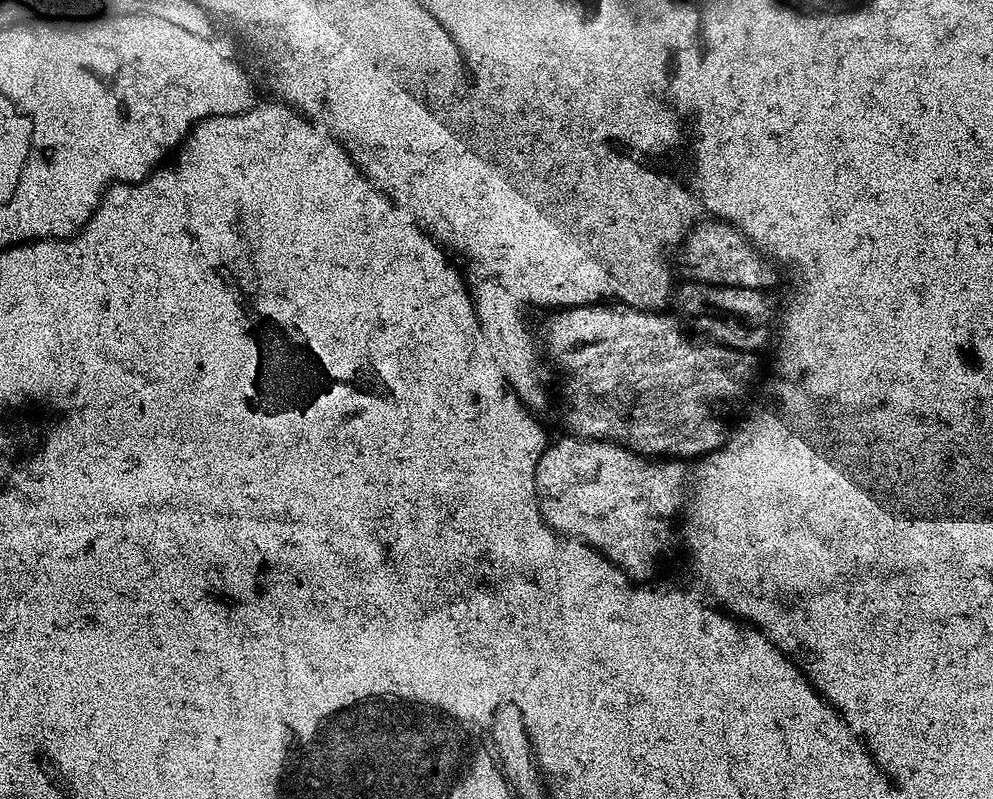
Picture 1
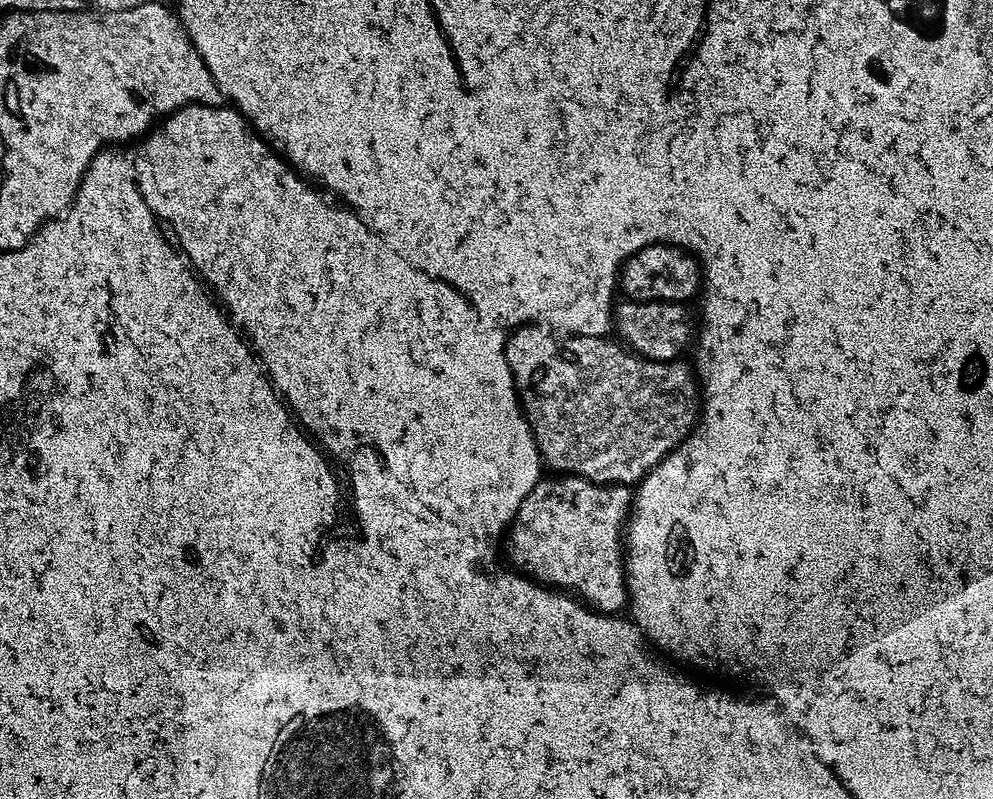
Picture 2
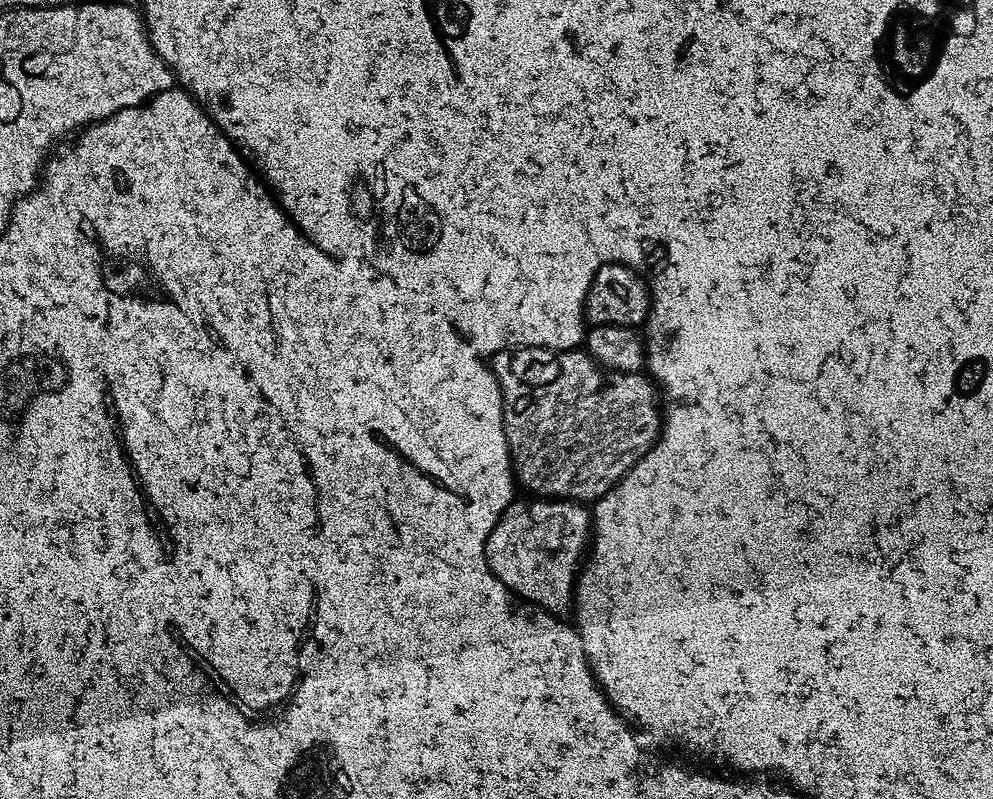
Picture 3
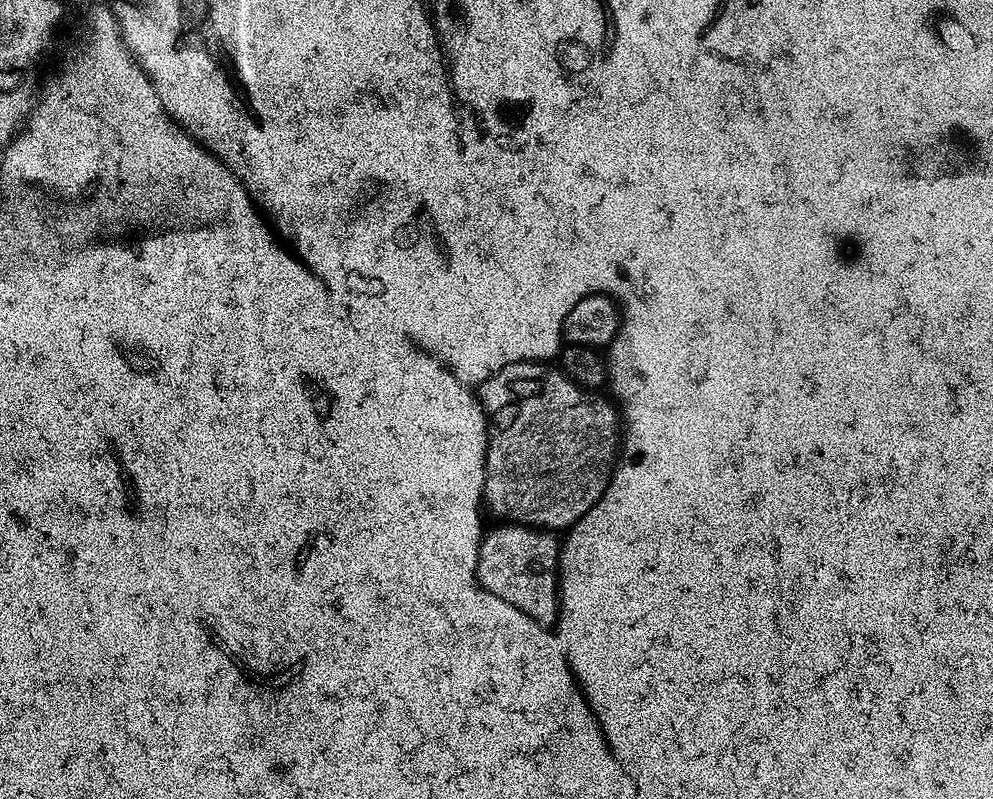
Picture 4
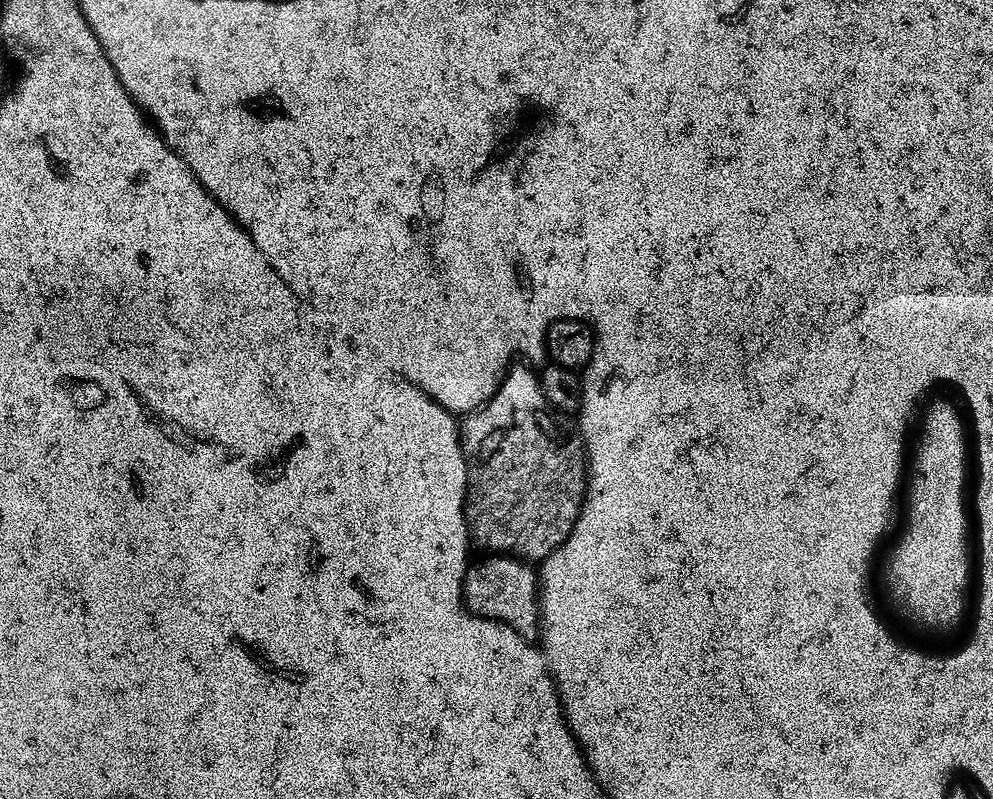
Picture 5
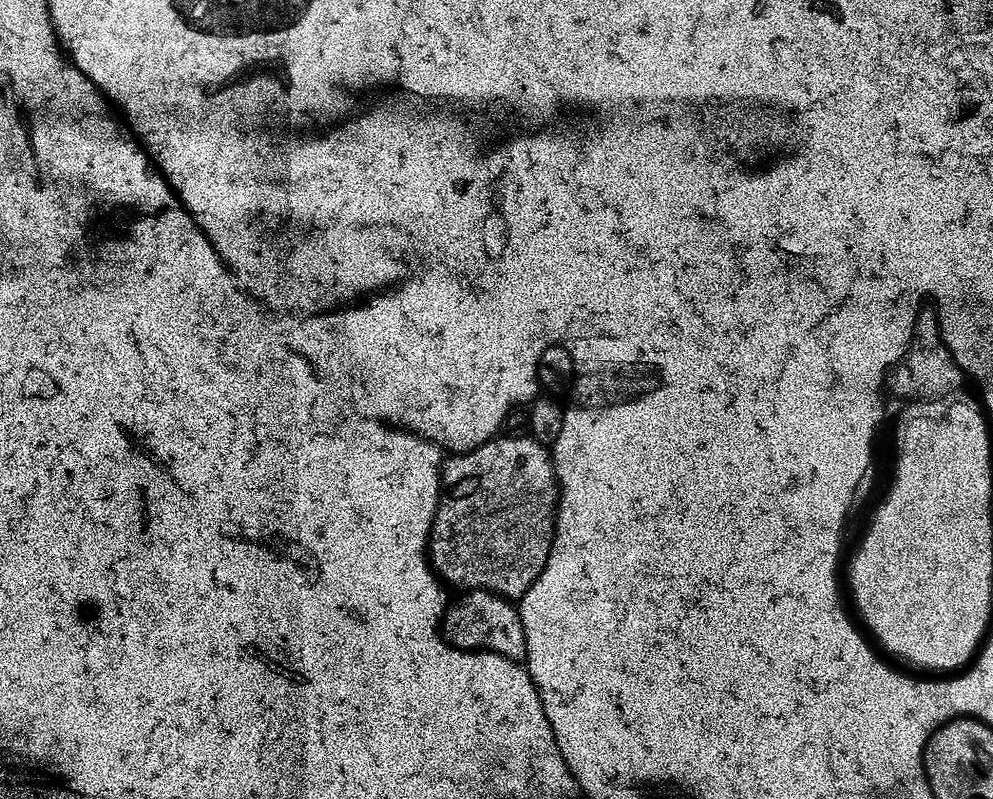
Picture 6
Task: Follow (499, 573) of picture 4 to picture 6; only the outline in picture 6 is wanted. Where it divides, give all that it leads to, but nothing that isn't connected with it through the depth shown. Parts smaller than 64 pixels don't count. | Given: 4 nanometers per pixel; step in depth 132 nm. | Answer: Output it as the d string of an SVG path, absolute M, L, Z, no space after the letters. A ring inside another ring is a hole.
M479 588L473 592L465 591L457 596L460 597L453 604L451 601L444 609L442 632L447 643L460 650L487 650L502 654L511 660L524 660L524 655L526 654L526 634L522 630L519 607L513 601L505 600L504 597L493 592L487 592L485 588Z

